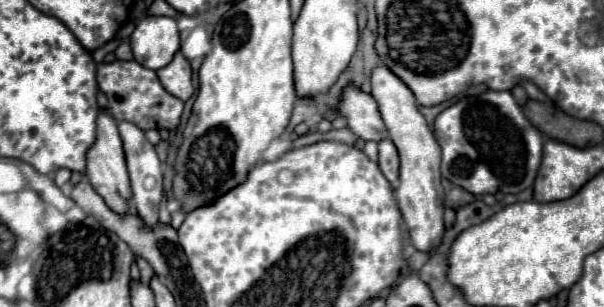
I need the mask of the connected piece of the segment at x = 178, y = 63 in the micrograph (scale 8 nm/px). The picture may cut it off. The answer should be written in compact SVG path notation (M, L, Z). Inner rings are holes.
M176 53L174 59L156 71L158 73L158 79L162 83L162 87L172 93L174 97L186 101L194 95L194 85L192 85L192 67L190 67L190 61L182 55L182 53Z

